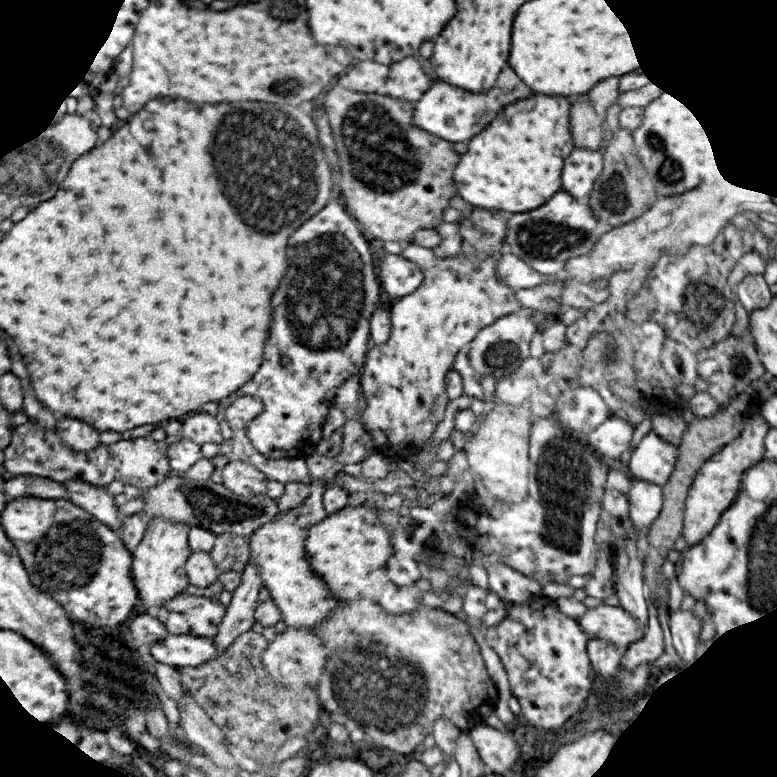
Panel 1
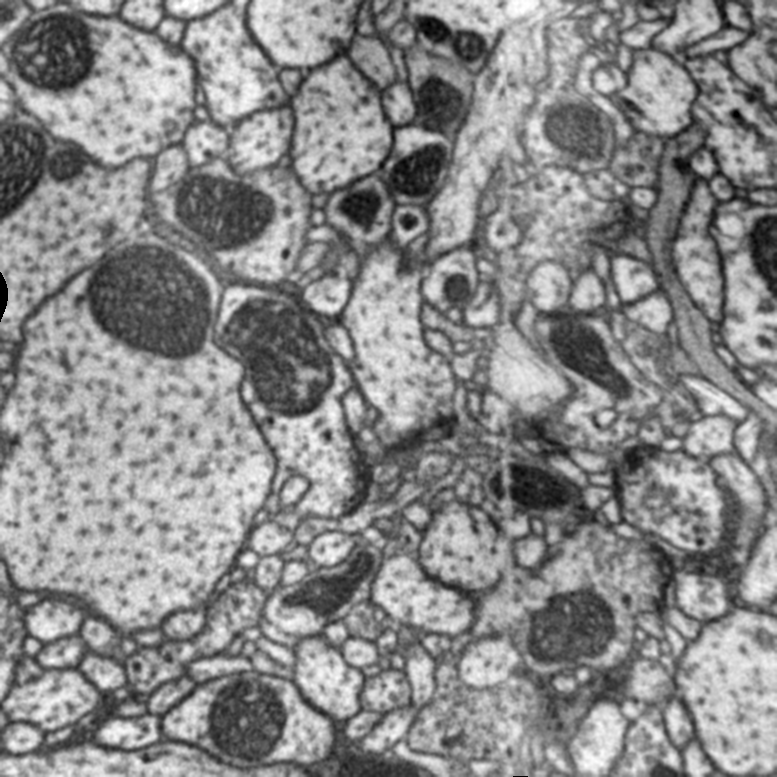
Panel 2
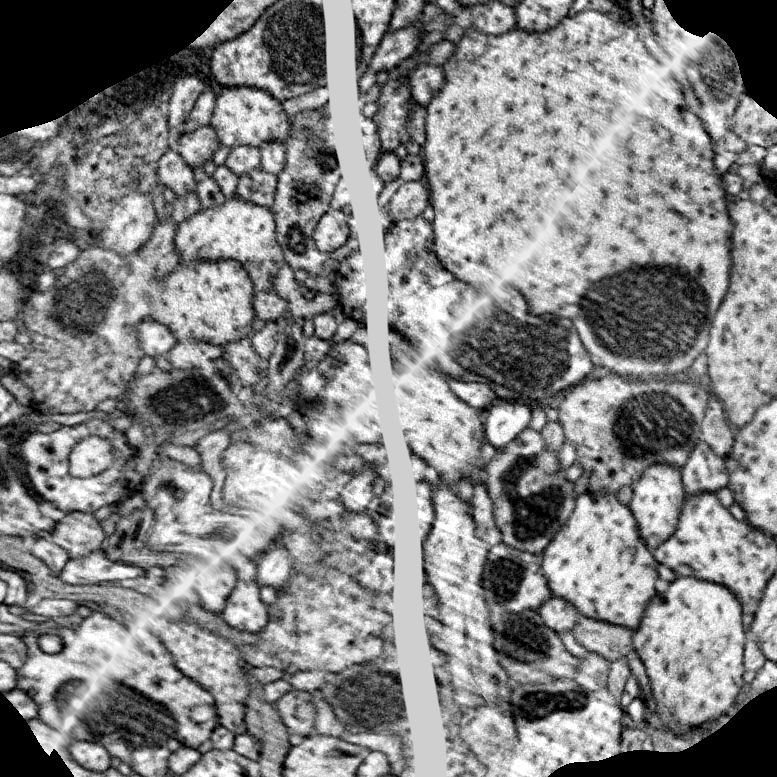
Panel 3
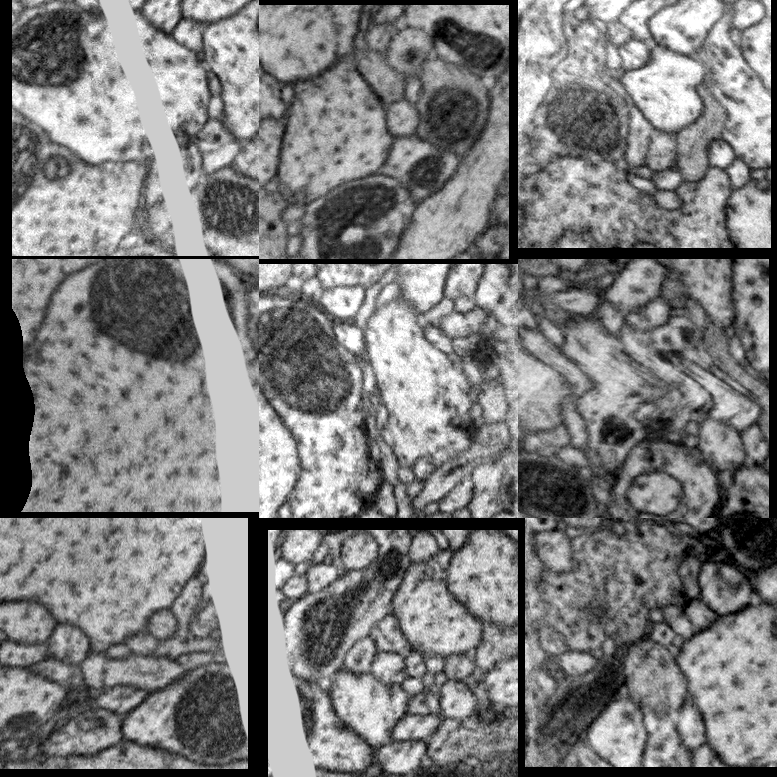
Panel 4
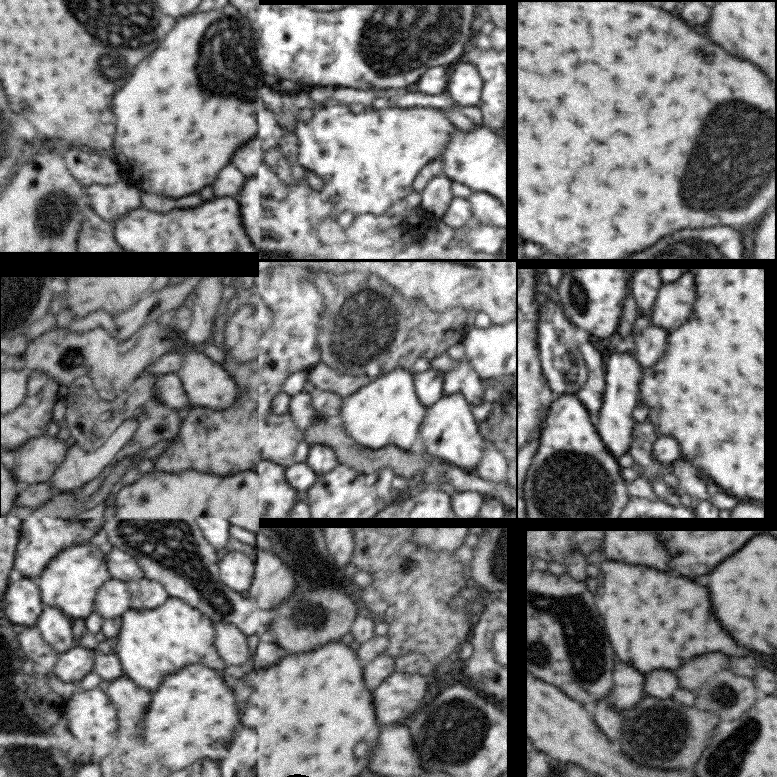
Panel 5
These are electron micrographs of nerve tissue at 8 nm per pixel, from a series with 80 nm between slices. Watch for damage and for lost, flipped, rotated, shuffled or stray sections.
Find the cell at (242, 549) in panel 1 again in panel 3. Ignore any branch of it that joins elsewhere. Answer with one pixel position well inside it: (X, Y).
(259, 185)

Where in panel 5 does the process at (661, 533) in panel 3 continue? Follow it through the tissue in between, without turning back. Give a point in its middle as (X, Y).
(625, 538)

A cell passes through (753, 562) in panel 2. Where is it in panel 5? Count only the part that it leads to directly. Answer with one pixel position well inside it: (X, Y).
(394, 758)

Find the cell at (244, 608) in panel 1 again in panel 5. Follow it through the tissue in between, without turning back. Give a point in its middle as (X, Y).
(72, 665)

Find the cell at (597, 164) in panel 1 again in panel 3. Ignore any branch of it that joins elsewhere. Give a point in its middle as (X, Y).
(561, 615)

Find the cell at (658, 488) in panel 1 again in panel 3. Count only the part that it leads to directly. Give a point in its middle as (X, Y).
(210, 592)

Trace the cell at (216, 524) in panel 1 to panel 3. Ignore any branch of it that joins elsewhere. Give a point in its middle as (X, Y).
(320, 149)

